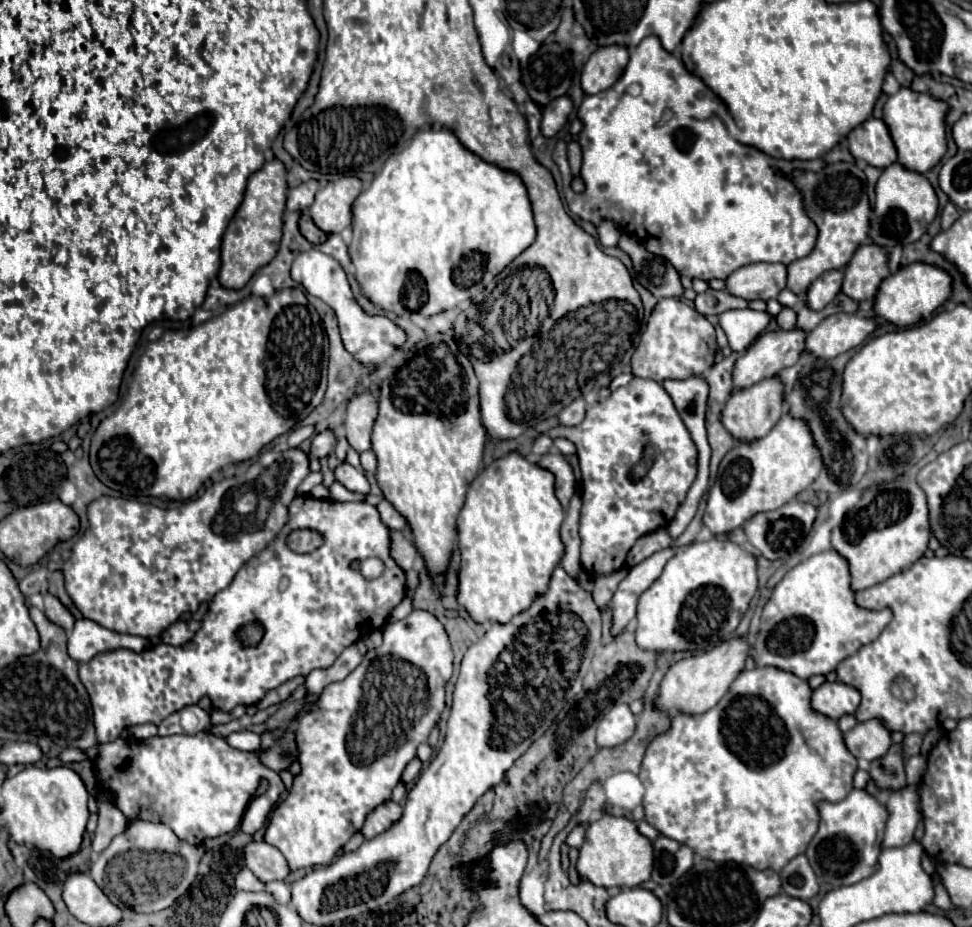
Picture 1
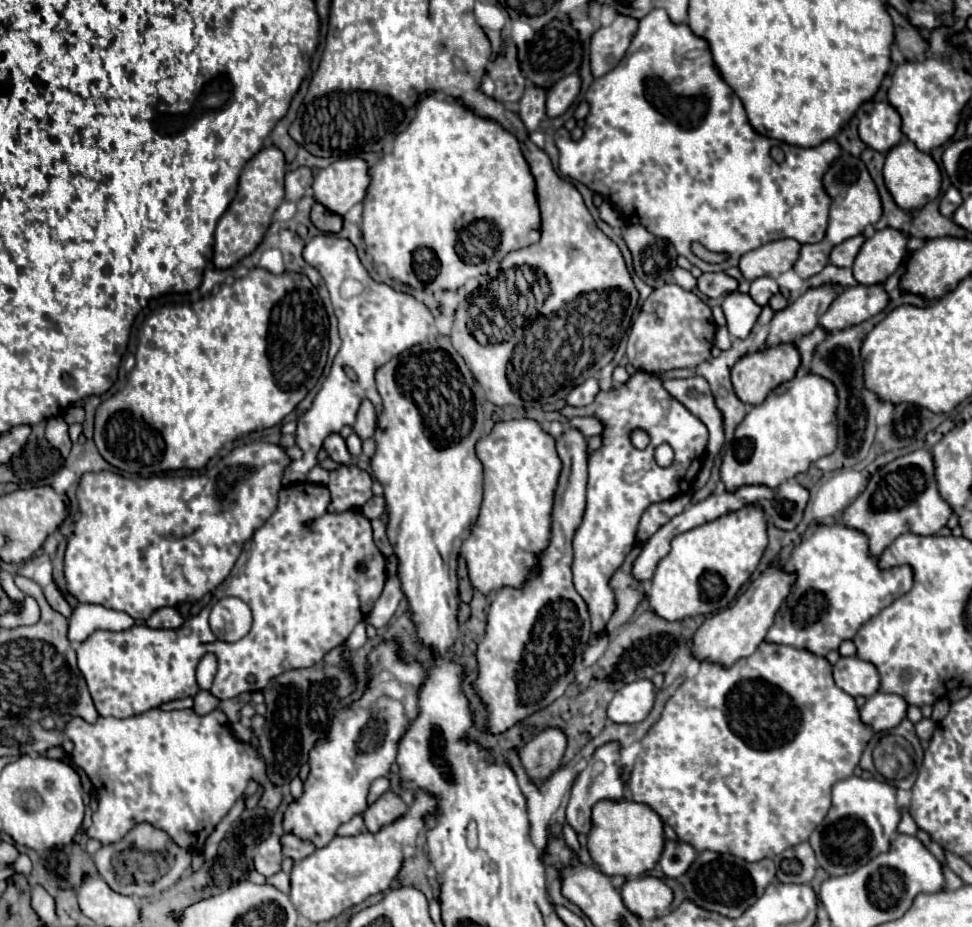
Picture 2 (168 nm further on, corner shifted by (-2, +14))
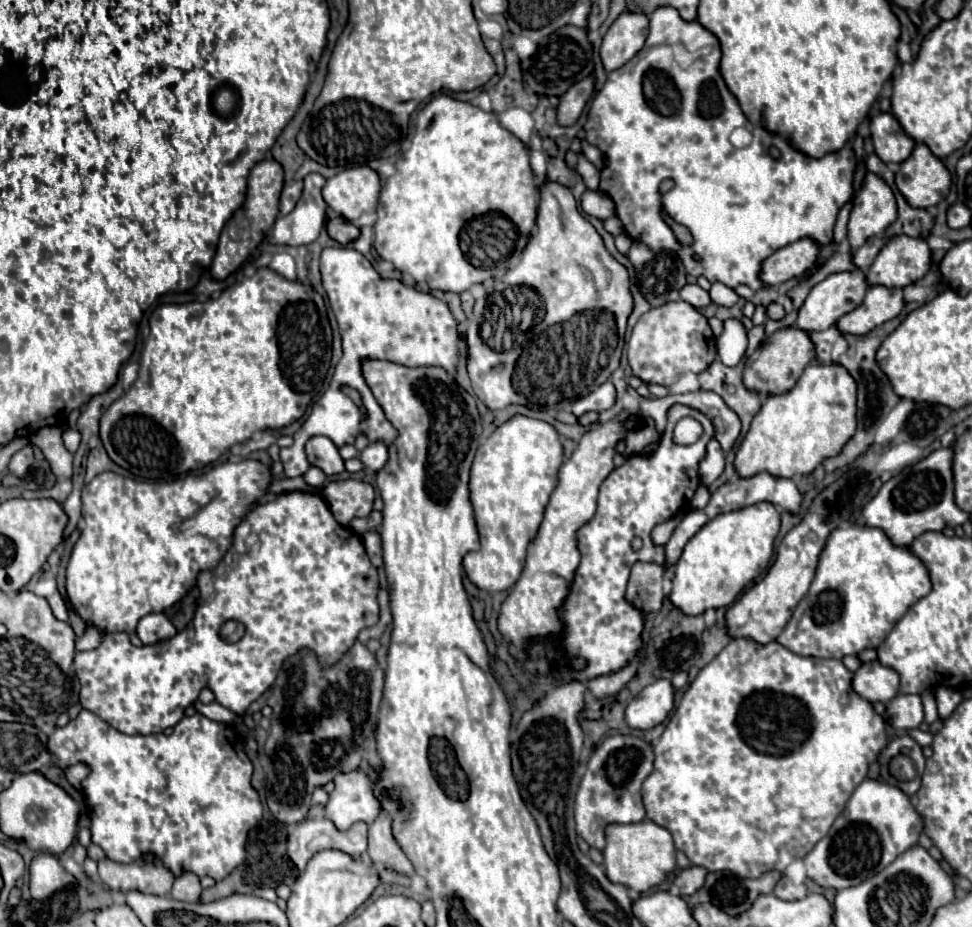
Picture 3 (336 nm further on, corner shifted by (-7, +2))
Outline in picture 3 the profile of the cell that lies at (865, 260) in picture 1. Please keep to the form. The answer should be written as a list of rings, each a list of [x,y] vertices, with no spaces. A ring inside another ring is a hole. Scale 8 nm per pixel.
[[[896,235],[884,245],[866,273],[870,285],[906,287],[922,279],[932,263],[932,251],[922,237]]]

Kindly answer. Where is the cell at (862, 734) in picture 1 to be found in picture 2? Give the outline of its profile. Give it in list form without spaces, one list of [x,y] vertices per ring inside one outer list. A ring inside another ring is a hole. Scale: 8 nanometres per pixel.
[[[877,691],[859,709],[859,715],[863,725],[871,727],[875,733],[881,733],[897,727],[905,717],[905,711],[907,711],[907,703],[903,697]]]

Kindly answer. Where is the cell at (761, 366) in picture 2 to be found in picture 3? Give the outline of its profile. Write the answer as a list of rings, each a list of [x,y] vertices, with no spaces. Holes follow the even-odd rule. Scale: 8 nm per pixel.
[[[784,327],[780,331],[774,331],[768,339],[768,343],[760,345],[744,363],[744,385],[748,389],[756,389],[758,393],[786,393],[796,385],[800,373],[806,365],[810,365],[816,359],[814,343],[810,335],[798,327]]]

